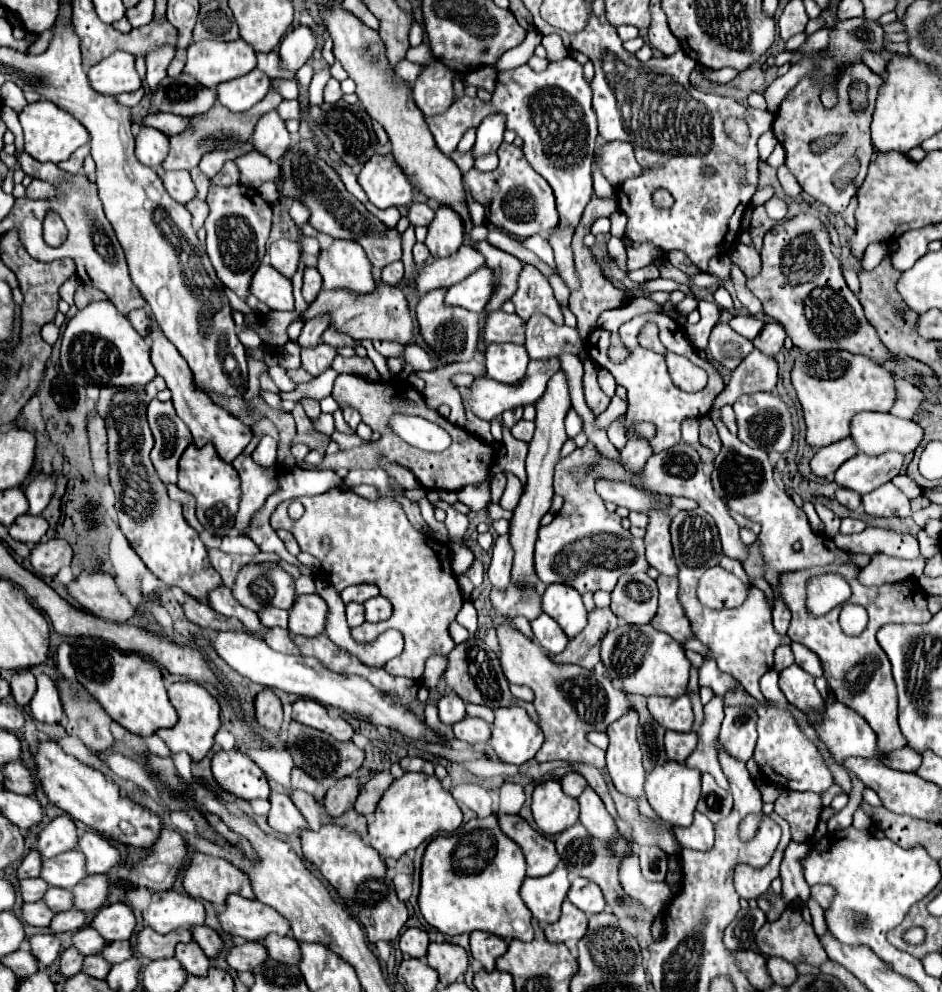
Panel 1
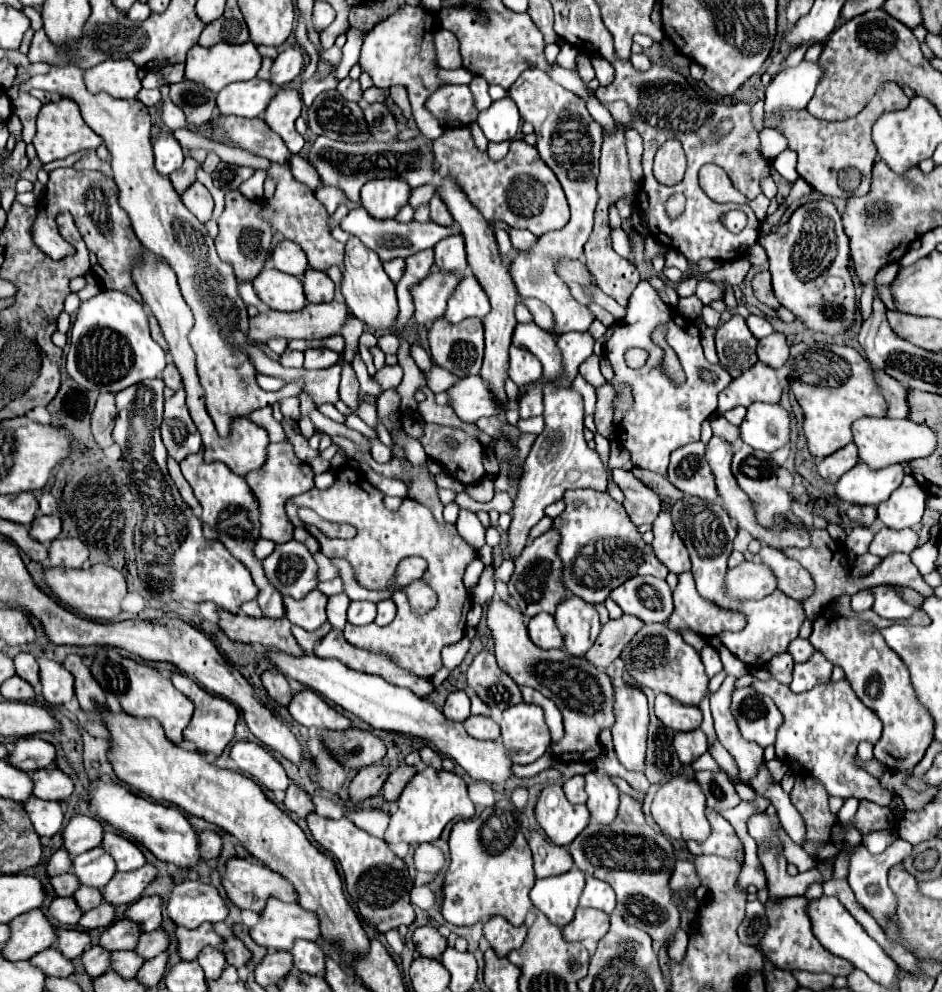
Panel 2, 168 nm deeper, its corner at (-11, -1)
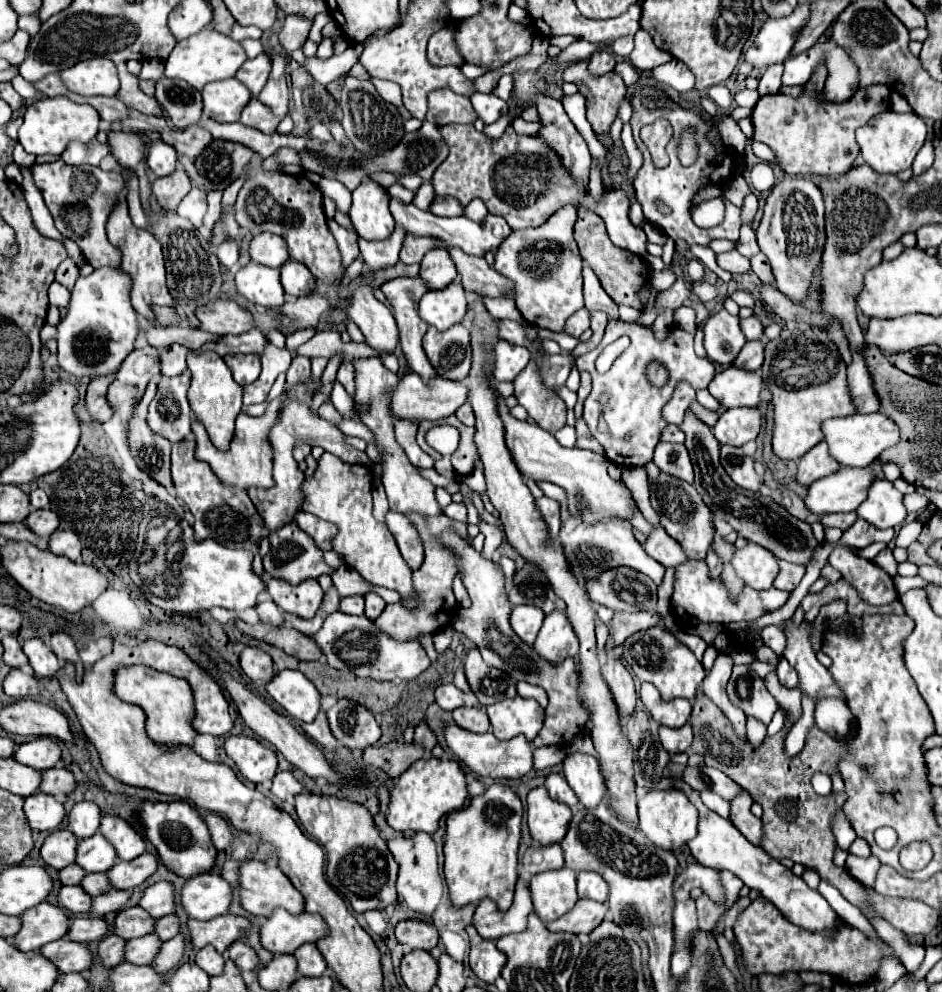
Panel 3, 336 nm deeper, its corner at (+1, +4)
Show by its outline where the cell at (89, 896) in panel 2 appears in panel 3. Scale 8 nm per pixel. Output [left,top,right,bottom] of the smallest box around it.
[81,873,111,897]

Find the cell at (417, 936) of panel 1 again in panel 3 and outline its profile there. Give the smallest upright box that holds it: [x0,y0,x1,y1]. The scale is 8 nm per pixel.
[395,919,439,951]

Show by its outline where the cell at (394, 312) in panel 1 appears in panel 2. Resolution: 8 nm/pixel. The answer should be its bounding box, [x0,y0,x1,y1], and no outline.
[249,300,349,342]

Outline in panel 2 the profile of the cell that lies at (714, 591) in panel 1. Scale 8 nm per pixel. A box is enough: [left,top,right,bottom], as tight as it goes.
[725,560,775,600]

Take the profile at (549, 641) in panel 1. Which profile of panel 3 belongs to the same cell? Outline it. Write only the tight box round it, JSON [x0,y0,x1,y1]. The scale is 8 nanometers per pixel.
[511,605,545,645]

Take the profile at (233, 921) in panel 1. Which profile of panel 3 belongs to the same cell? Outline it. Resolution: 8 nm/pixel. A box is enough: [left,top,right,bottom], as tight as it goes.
[261,909,329,955]

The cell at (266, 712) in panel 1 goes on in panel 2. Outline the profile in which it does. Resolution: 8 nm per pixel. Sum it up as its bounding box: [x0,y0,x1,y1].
[261,670,293,706]

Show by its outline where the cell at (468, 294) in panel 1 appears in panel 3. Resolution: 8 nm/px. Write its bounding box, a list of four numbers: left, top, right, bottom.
[419,281,467,331]

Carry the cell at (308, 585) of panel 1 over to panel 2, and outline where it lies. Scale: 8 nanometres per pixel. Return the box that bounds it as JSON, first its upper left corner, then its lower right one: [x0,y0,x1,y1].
[317,578,343,596]

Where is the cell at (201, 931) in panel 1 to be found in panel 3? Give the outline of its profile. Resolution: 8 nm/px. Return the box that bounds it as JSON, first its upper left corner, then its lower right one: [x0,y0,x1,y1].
[227,941,261,971]

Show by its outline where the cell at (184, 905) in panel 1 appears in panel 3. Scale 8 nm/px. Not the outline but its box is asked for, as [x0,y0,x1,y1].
[181,873,233,919]

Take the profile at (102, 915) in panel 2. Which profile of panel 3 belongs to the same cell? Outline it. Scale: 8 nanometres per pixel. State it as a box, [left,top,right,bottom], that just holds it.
[93,889,131,915]

